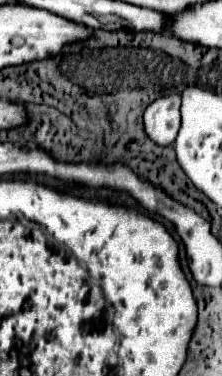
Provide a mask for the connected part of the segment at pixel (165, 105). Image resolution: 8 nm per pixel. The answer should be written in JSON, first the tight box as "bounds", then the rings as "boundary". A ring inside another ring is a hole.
{"bounds":[145,93,181,145],"boundary":[[[169,93],[145,109],[145,131],[157,145],[171,145],[179,131],[181,95]]]}

